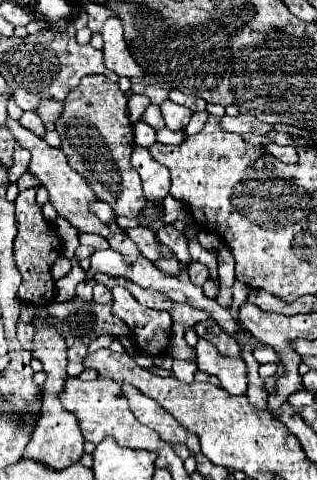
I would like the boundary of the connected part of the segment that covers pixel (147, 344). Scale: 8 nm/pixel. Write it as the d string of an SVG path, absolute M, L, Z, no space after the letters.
M113 287L113 315L123 319L143 355L163 355L171 335L171 315L141 305L125 287Z

